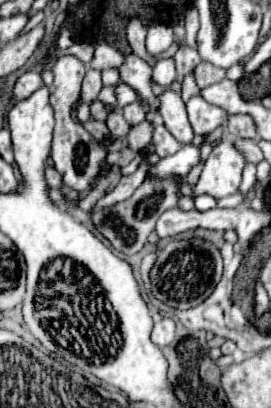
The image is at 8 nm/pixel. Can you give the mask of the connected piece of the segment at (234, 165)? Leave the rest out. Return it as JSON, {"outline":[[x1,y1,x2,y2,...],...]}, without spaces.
{"outline":[[223,135,221,141,213,147,211,155,207,157,193,193,209,193,215,199,237,193,245,163,247,161,243,153]]}

